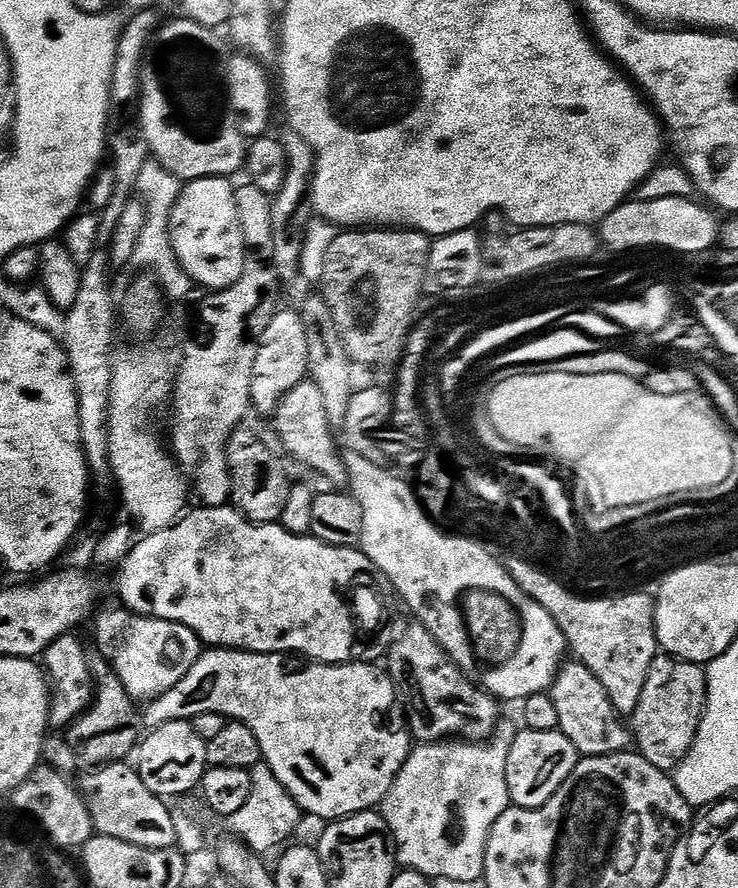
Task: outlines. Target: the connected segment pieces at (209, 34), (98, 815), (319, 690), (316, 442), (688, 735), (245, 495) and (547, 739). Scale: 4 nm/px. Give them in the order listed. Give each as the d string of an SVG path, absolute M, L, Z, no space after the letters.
M179 18L161 23L156 35L152 38L152 43L148 46L148 51L144 54L142 65L142 75L140 77L140 107L138 109L138 119L140 129L144 132L144 137L148 143L149 153L158 161L165 170L177 176L181 182L197 180L198 178L210 178L211 176L235 177L235 172L245 167L246 164L246 137L235 122L235 119L228 107L228 97L226 95L226 76L222 71L222 56L220 60L220 44L216 41L217 33L211 28L204 28L200 24L195 24L193 20Z
M131 763L106 764L97 767L78 784L87 804L93 829L101 836L118 838L143 848L175 848L176 835L172 808L142 782L139 771Z
M213 647L201 651L198 662L190 666L178 686L143 705L142 724L151 730L171 720L191 722L198 714L222 714L229 721L244 724L258 738L263 763L274 770L278 782L296 799L301 813L321 816L324 822L342 820L383 805L390 786L394 786L394 778L414 747L398 707L396 683L383 667L376 667L380 666L317 664L287 652L241 652Z
M311 378L304 380L278 406L274 417L276 432L284 443L284 448L300 464L313 468L320 476L329 480L329 485L344 486L348 484L348 471L344 465L342 452L336 449L336 440L332 437L334 426L328 421L326 405L322 399L322 390Z
M658 654L654 658L646 674L646 686L642 686L642 698L638 698L638 706L630 717L630 731L635 747L640 755L646 758L646 762L650 762L650 766L658 766L658 770L669 774L679 769L682 758L686 758L698 734L706 701L708 701L708 673L701 665L691 664L689 660L677 660L675 656L667 654Z
M241 426L228 439L228 472L232 476L231 503L255 524L274 524L280 521L290 497L292 484L280 465L280 460L248 429Z
M559 730L554 732L517 731L506 762L506 786L517 808L541 808L566 782L578 763L574 742Z

